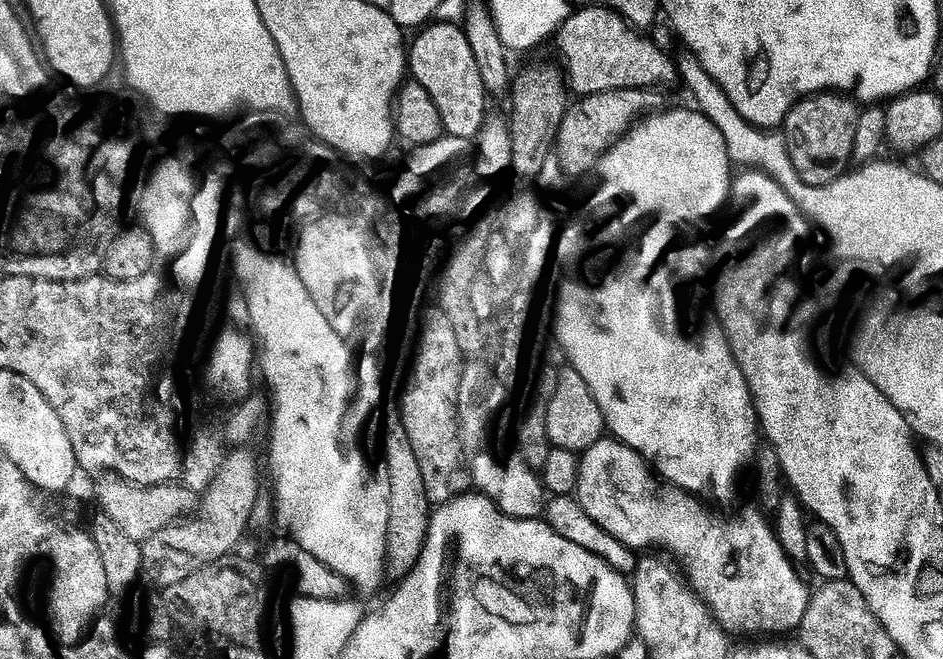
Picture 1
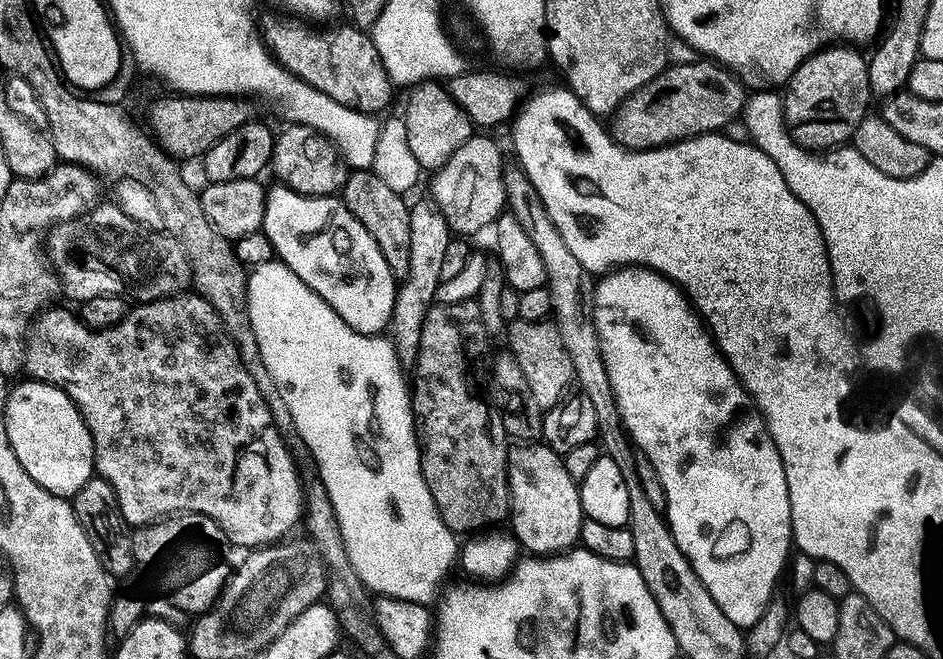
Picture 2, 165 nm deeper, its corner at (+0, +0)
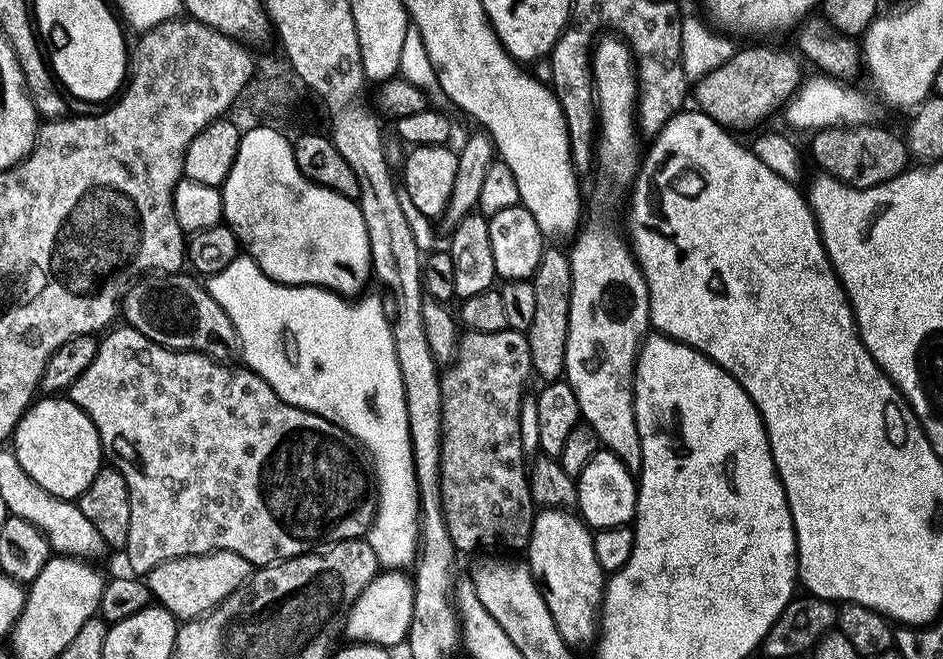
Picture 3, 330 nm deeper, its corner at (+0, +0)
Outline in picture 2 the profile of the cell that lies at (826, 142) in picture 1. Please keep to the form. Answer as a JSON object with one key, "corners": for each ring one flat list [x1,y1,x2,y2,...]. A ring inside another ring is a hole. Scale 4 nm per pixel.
{"corners":[[825,46,821,48,819,52,815,52,809,60,805,60,802,67,788,79,786,88,792,92,792,96,789,96,786,92,783,93,785,116,792,116,792,120,816,120,816,116,832,116,832,120,856,120,859,123,863,122,865,117,869,115,870,110,868,110,868,103,873,102,874,95,872,91,871,74,869,72,869,61,866,59,866,56,864,58,860,52,863,51,857,50,852,46]]}

